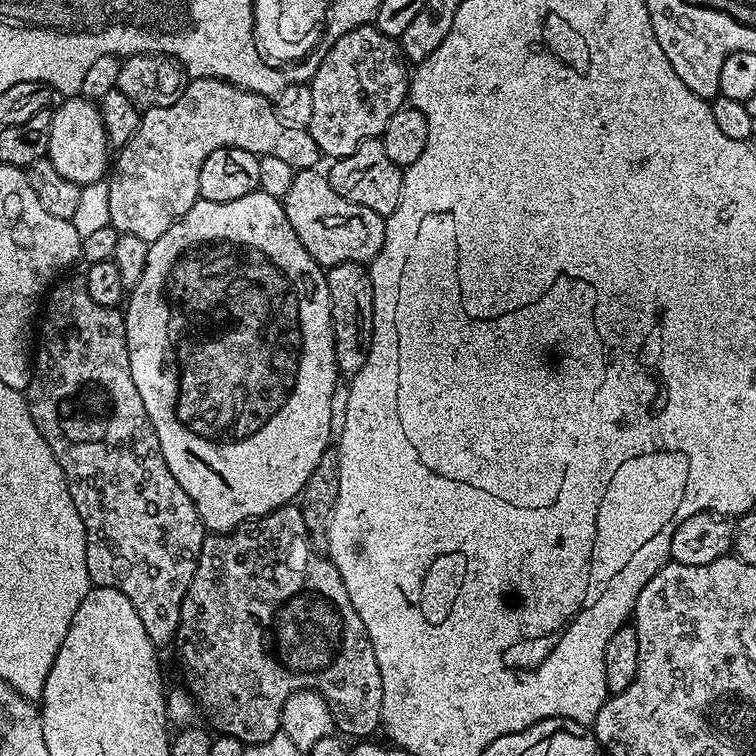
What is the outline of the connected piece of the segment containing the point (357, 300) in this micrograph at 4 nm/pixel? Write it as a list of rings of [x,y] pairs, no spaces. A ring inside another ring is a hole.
[[[342,262],[327,269],[328,289],[330,290],[330,314],[332,315],[332,333],[336,366],[345,377],[356,375],[370,354],[372,335],[374,334],[374,286],[372,273],[365,265],[354,262]]]

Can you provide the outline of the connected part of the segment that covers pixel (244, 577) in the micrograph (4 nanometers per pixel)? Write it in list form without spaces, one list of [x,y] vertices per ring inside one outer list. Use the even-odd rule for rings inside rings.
[[[295,503],[285,504],[283,508],[275,508],[265,516],[255,520],[246,520],[238,527],[226,532],[205,535],[202,550],[198,558],[198,566],[194,570],[194,578],[186,590],[186,598],[182,598],[182,614],[180,625],[174,637],[180,643],[180,660],[184,663],[184,680],[187,691],[192,693],[193,701],[201,713],[208,715],[207,723],[217,733],[238,738],[245,746],[261,744],[271,736],[280,732],[280,715],[282,706],[290,694],[300,688],[312,688],[320,692],[324,701],[330,706],[332,717],[336,723],[336,732],[341,737],[372,738],[382,724],[382,674],[378,674],[378,658],[374,658],[374,637],[366,634],[366,626],[362,626],[360,612],[354,610],[354,602],[350,602],[350,594],[346,594],[346,582],[342,582],[342,574],[332,565],[327,555],[321,554],[308,541],[306,522],[302,518],[302,510]]]

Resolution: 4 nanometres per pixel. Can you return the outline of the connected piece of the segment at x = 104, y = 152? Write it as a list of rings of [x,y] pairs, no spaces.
[[[68,98],[60,109],[52,112],[50,146],[46,159],[70,182],[78,185],[93,184],[105,179],[110,168],[110,145],[99,107],[87,98]]]

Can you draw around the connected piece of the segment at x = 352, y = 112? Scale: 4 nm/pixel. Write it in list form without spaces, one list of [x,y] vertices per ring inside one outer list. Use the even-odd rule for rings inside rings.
[[[372,24],[350,30],[327,45],[310,81],[314,114],[310,114],[307,127],[314,142],[318,142],[321,157],[354,154],[362,142],[383,137],[386,122],[408,100],[410,68],[408,72],[407,66],[399,43]]]

